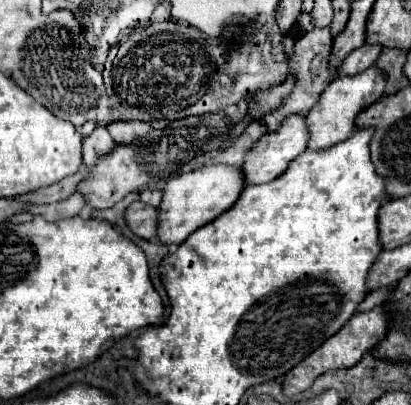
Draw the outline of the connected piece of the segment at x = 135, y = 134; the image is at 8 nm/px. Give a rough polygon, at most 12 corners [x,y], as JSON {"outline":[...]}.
{"outline":[[112,122],[116,144],[132,144],[152,132],[148,122]]}

